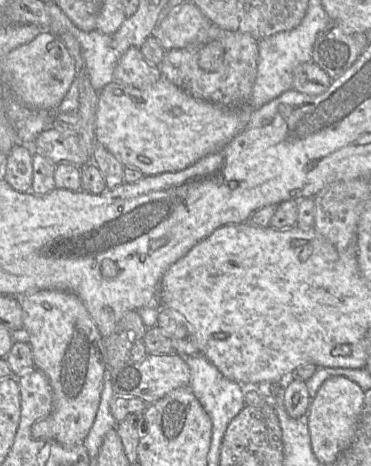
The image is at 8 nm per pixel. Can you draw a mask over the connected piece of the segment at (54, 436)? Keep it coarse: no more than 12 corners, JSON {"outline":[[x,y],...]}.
{"outline":[[77,295],[21,297],[52,411],[32,436],[84,442],[106,368],[104,338]]}

